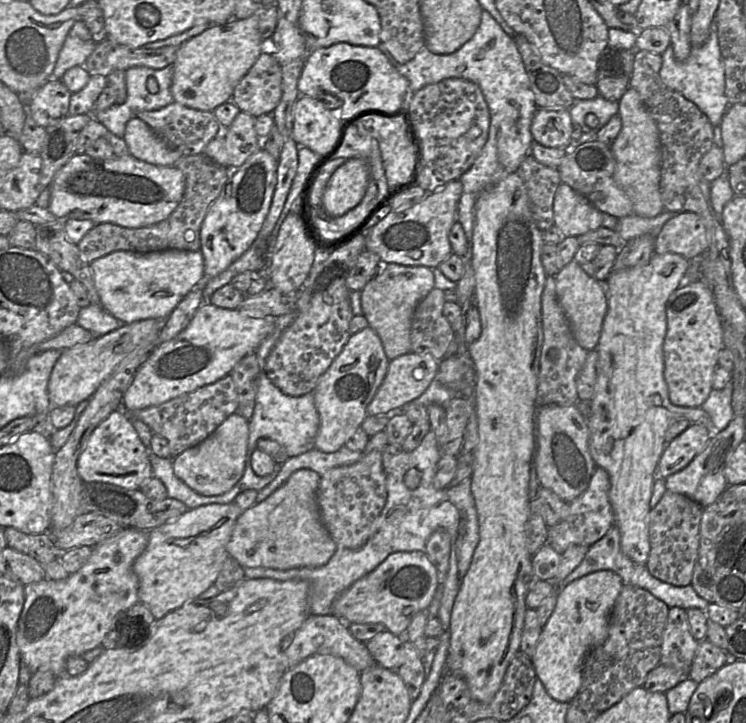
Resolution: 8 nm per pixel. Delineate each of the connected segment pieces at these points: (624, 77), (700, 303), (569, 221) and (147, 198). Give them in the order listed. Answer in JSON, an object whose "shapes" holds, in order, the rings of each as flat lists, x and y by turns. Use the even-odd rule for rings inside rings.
{"shapes":[[[608,46,599,60,596,87,602,97,611,101,620,101,630,84,631,76,621,65,620,50]],[[706,281,682,283,668,298,666,318,663,358,669,400,675,406,699,408,713,389,719,352,725,347,721,318]],[[561,183,553,203,554,225,565,237,583,235,602,226,603,213,587,198]],[[84,153,72,156,48,187,51,191,48,210,59,221,88,219,95,224,141,228,170,216,183,197,185,177,175,166,150,164,131,154,102,160]]]}

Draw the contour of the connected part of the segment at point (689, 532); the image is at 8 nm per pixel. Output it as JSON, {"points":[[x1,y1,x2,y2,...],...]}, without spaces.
{"points":[[666,491,649,512,650,553,647,569,655,578,674,586,692,583,700,544,700,522,703,507,686,495]]}

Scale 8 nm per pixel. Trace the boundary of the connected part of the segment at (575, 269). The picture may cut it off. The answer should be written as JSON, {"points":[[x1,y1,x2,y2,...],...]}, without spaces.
{"points":[[572,260,556,275,556,294,569,321,578,344,587,351,597,347,604,317,607,313,607,297,604,285,588,275,579,263]]}

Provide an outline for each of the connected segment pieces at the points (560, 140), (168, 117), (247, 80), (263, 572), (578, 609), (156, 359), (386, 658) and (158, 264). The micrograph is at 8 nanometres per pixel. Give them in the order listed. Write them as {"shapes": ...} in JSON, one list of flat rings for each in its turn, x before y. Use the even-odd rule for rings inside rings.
{"shapes":[[[539,108,531,124,534,142,550,148,570,148,572,129,570,112,565,108]],[[175,101,159,110,138,112,136,118,144,121,170,148,182,156,203,154,206,145,221,135,223,130,213,112,189,108]],[[266,49,234,89,231,101,254,118,271,115,282,96,282,70]],[[430,430,413,451,400,450,390,459,389,466,383,467,387,490,386,503,374,522,373,534,362,547,358,549,337,547,328,563,316,568,276,570,266,567,244,567,245,577,271,578,278,581,304,580,309,584,308,616,332,615,331,606,334,600,354,582,375,570,390,554,424,551,430,535,438,529,444,529,451,536,451,551,437,617,444,631,449,630,455,598,479,543,479,523,471,492,471,477,452,487,438,489,434,486,439,459,440,451,436,435],[411,468,421,473,421,482,415,489,407,488,403,482,405,473]],[[610,570,591,572,573,580,565,587,557,587,555,608,542,627,536,649,531,657,536,676,542,681,547,693,556,701,570,703,582,683,582,668,587,654,603,644,608,637,611,612,623,586,622,578]],[[210,302,202,303,189,325,172,340,157,345,138,367,123,395,122,409,128,414,133,414,138,410,160,405,230,375,235,364,247,354,256,352,259,345,273,332,275,318,275,316,254,318,242,314,239,309,225,309]],[[384,630,367,641,365,645,377,664,396,671,400,666,400,649,403,640,404,636,397,636]],[[163,250,149,253,114,251,90,263,100,306,123,324,150,318,166,319,202,280,200,251]]]}

